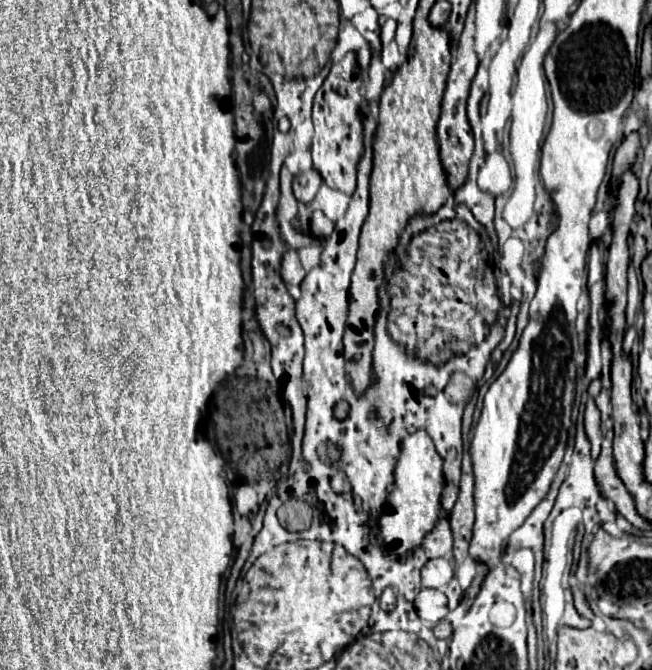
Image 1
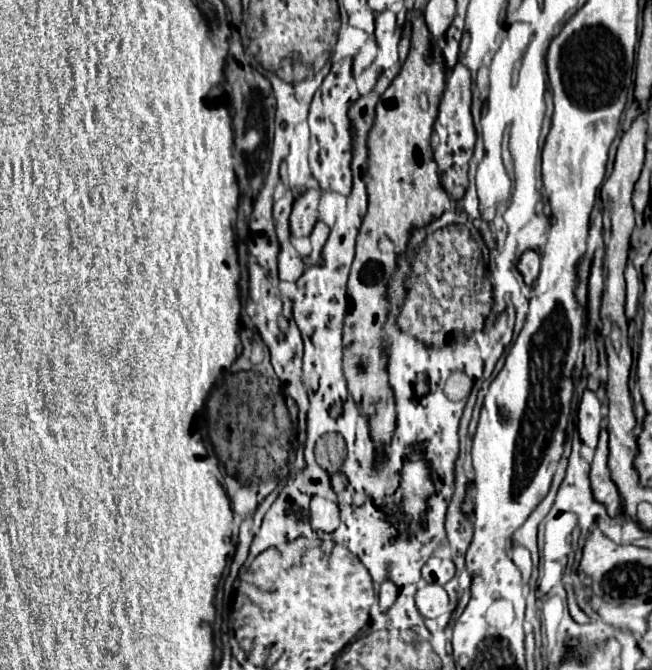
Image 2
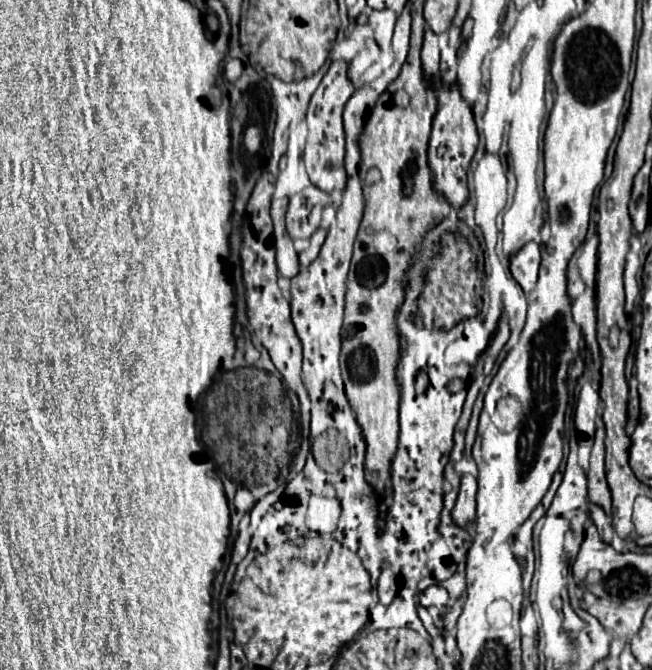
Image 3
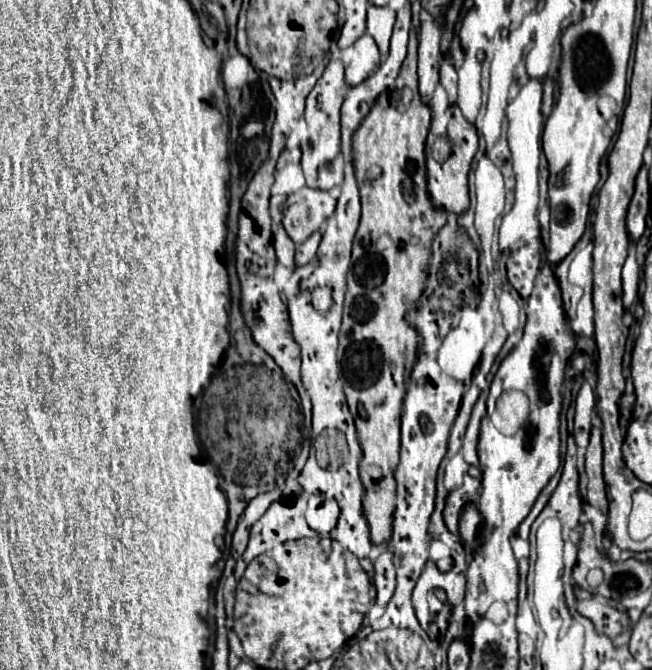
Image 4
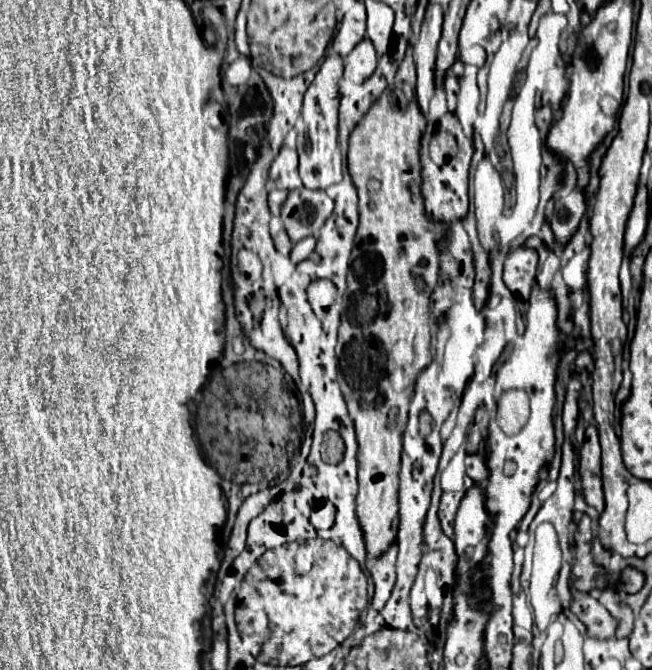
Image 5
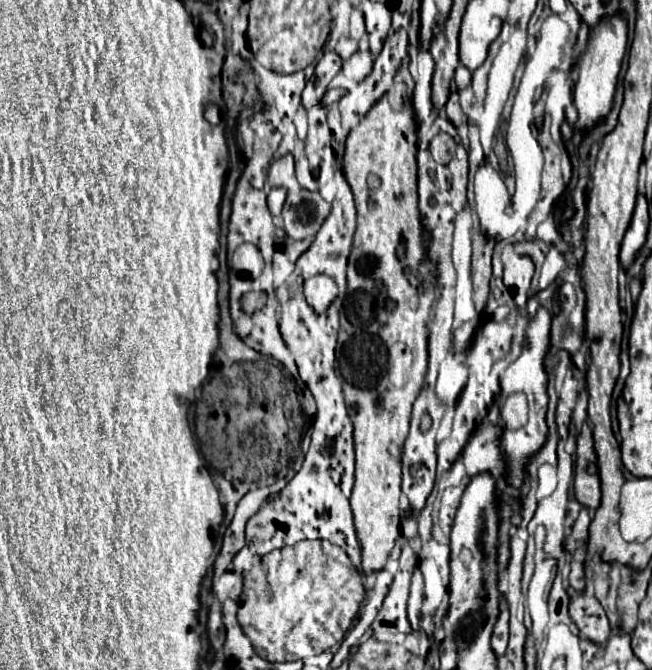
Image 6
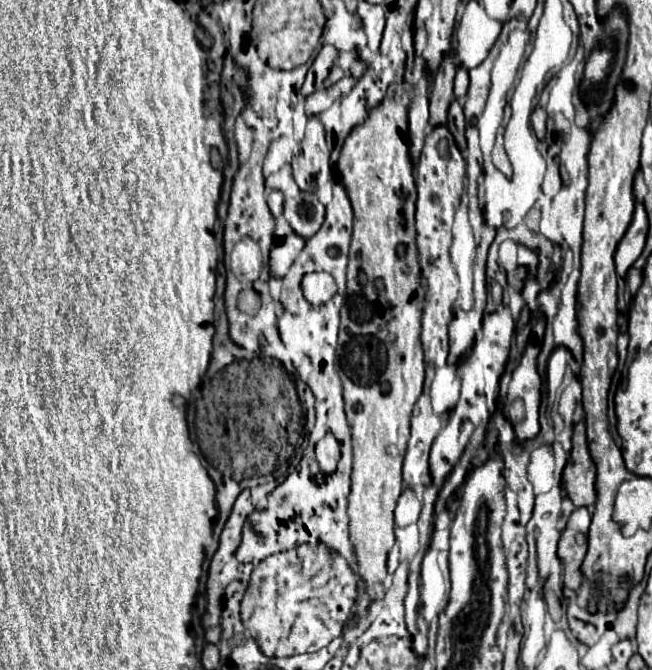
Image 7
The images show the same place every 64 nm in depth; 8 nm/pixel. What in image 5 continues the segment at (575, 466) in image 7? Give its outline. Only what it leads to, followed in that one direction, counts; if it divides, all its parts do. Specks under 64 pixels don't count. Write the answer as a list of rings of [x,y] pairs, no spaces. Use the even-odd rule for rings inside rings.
[[[592,422],[586,426],[584,444],[580,448],[578,472],[580,472],[582,496],[586,504],[602,512],[604,492],[602,492],[602,474],[600,474],[600,444],[598,444],[598,430]]]

